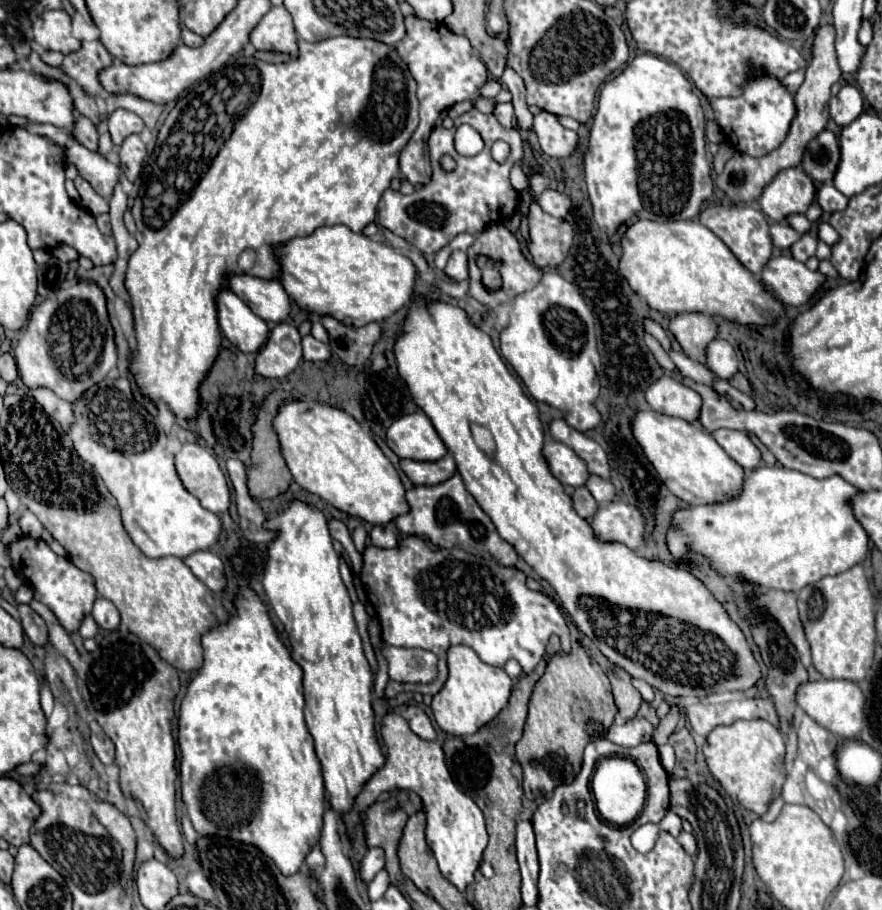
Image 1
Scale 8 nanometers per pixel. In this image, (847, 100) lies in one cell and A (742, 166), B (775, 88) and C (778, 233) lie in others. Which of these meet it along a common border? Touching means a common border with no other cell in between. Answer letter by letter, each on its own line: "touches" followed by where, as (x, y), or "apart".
A: touches (828, 106)
B: apart
C: apart

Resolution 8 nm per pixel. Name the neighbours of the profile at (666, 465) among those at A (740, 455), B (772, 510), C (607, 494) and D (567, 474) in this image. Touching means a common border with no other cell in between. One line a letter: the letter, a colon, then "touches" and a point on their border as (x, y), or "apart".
A: touches (727, 453)
B: touches (723, 501)
C: apart
D: apart

